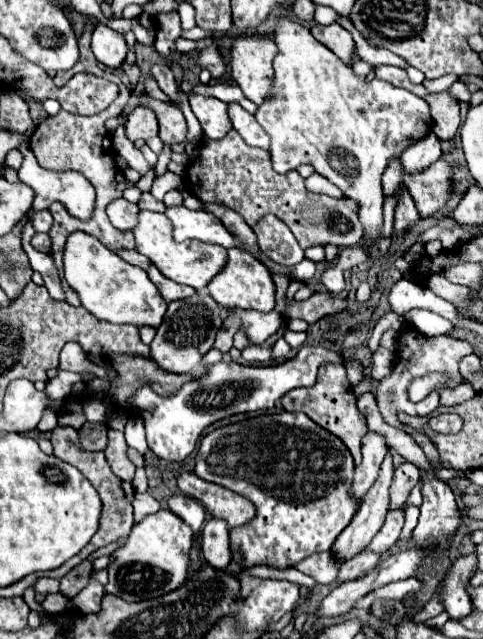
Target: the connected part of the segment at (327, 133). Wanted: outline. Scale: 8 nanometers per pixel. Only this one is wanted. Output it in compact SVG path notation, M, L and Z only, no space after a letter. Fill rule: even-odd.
M286 17L278 19L278 29L276 29L274 39L276 39L278 55L276 55L276 59L274 59L274 71L276 71L276 75L274 75L274 83L272 83L272 99L266 101L264 105L260 105L260 107L256 109L256 113L254 113L256 121L258 121L258 123L264 127L264 131L270 135L270 153L272 153L274 169L276 169L278 173L286 173L286 171L298 169L298 167L304 165L304 163L312 165L316 173L320 173L322 177L326 177L326 179L330 179L332 183L336 183L338 189L344 193L344 197L350 197L350 199L354 199L354 201L360 203L360 221L362 221L362 225L364 225L364 241L366 241L366 243L374 243L374 241L378 239L378 231L380 231L380 227L382 227L382 201L384 201L384 195L382 195L382 173L384 173L384 169L388 167L390 159L400 157L400 153L402 153L408 145L412 145L414 141L420 141L420 137L426 137L426 135L428 135L428 131L432 129L430 107L428 107L428 103L426 103L424 99L416 97L414 93L410 93L410 91L406 91L406 89L398 89L398 87L394 87L394 85L390 85L390 83L386 83L386 81L380 81L380 79L368 81L366 77L354 75L352 67L344 65L338 57L334 57L334 53L332 53L328 47L320 45L320 43L312 37L312 33L310 33L308 27L302 27L302 25L296 23L296 21L290 21L290 19L286 19Z

